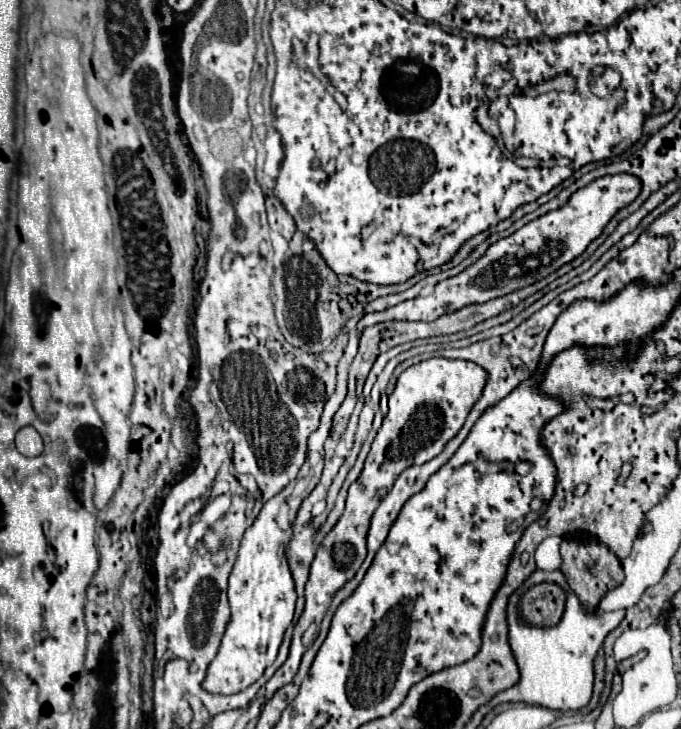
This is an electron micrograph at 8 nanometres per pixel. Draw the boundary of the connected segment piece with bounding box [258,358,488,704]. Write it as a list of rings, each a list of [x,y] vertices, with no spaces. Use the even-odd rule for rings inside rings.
[[[446,358],[424,360],[400,374],[394,392],[388,396],[388,414],[384,416],[382,428],[372,442],[372,450],[366,458],[364,470],[348,490],[346,510],[338,524],[328,532],[328,536],[316,550],[316,558],[312,562],[310,578],[306,584],[306,608],[294,628],[288,660],[258,692],[260,704],[270,700],[278,688],[286,686],[296,676],[300,660],[304,652],[312,646],[316,638],[316,628],[320,628],[334,594],[360,570],[366,558],[366,534],[370,528],[370,518],[378,508],[378,490],[388,492],[394,480],[406,468],[414,464],[420,466],[444,450],[444,446],[460,432],[470,408],[480,398],[486,380],[488,372],[478,364],[468,360],[446,360]],[[334,556],[344,556],[344,570],[336,566]]]

